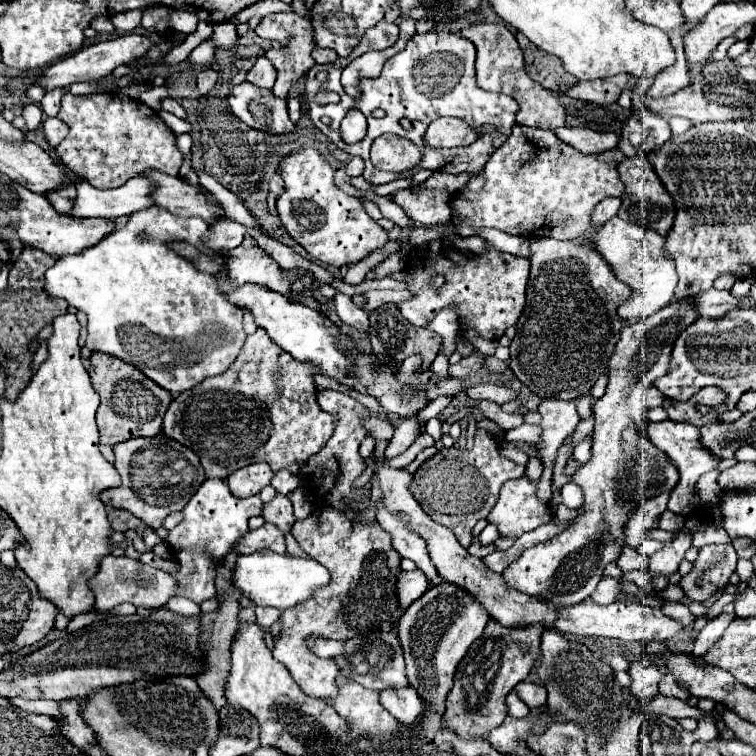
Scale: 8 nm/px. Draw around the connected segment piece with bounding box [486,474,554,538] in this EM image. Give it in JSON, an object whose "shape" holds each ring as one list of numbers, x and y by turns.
{"shape":[[524,474,522,478,510,480,502,486,500,498,486,520,498,526,500,536,518,538,552,518,554,514,550,504,536,496,536,482]]}

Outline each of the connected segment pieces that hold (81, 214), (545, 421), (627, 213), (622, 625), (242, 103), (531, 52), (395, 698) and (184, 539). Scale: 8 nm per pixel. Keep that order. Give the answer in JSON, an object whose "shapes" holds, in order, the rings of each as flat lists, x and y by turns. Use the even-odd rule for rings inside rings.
{"shapes":[[[134,176,124,186,114,190,98,190,88,182,80,182,78,198,72,208,72,216,78,218,120,218,154,206,150,194,156,190,156,184,148,176]],[[546,398,540,402,538,414,542,416,542,420,540,420,542,438,540,438,540,446,536,446,536,448,544,462,544,472,542,472,542,478,538,480,538,492,540,492,538,496,542,500,550,500,552,498,550,484,552,484,554,460,556,460,560,444,564,442,564,438,568,434,574,432,576,424,578,424,578,412,576,412,574,400]],[[626,158,618,166,618,172,620,172,620,180,626,186,624,194,622,194,622,206,620,206,618,216,624,218,624,220,628,220,628,222,640,224,644,228,656,230,658,234,666,236,668,230,672,228,674,216,676,216,676,206,674,206,670,194,664,190,662,182,658,180,656,172,648,164,648,160,646,158]],[[590,598,576,606,564,606,560,608,560,614,556,618,556,630,564,634,580,634,580,636,596,636,596,638,618,638,624,642,664,642,672,638,682,626,670,618,666,618,660,610,654,610,650,606,636,604,636,602,614,602,608,606,600,606,592,602]],[[242,82,238,86,230,86,226,100,230,102,232,112,254,130,266,134,288,134,296,130,288,118,286,102,272,96,270,90]],[[516,34,516,40,520,48,524,50,524,68,532,80,542,84,546,90,558,90,564,92,572,86,576,86,576,76,568,74,562,66,562,62,556,56,550,56,536,48,524,34]],[[412,686,388,688,380,692,380,704,402,724,416,724,426,706]],[[206,480,198,488,198,492,182,510,184,520,174,530,170,530,170,536,166,538,166,544,174,548,174,558,180,564,180,570,174,574,174,578,180,582,178,596,186,596,196,604,216,596,216,564,230,552,232,544,249,531,248,520,252,516,260,516,262,508,264,502,260,496,240,500,232,496,224,480]]]}

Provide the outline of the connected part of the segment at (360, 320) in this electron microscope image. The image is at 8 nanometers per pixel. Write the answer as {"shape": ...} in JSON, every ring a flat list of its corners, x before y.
{"shape":[[336,294,334,296,334,302,336,302,336,312,340,316,340,320,348,326,354,326,356,330,360,332,368,332,370,330,370,320,368,320,368,314,360,308,354,306,352,298,346,296,346,294]]}

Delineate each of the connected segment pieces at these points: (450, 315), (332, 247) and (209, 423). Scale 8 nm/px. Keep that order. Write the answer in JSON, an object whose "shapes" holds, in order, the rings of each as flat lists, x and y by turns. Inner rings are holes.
{"shapes":[[[450,308,442,310,426,328,434,330,436,334,442,336,444,356,452,356,452,352,456,350,456,342,460,338,460,326,456,322,456,312]],[[300,148,292,156,284,158,280,174,286,182,284,194,278,198,278,214,284,228,322,264,330,264,334,268,356,264,388,242,388,232,366,214,362,200,344,194,334,184,330,164,314,148]],[[264,328,246,338,238,360,220,376,178,394,162,422,162,432,198,454,206,478,228,478,252,462,268,462,274,472,286,468,300,474,310,456,318,454,336,426,336,416,320,408,314,376,320,370,296,362,276,346]]]}

